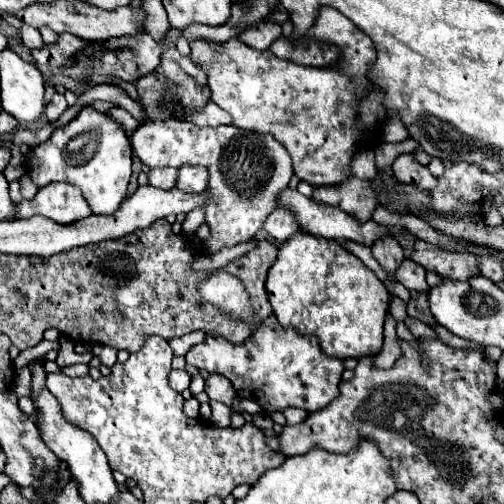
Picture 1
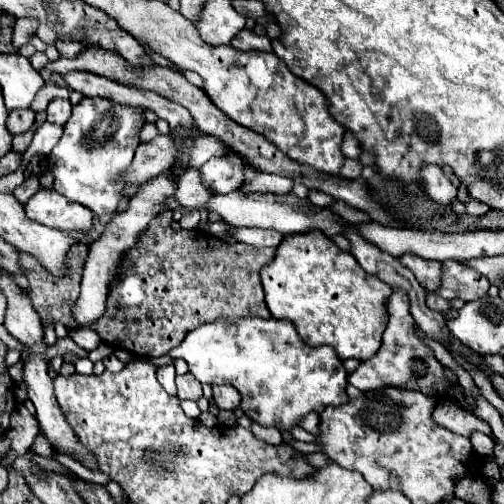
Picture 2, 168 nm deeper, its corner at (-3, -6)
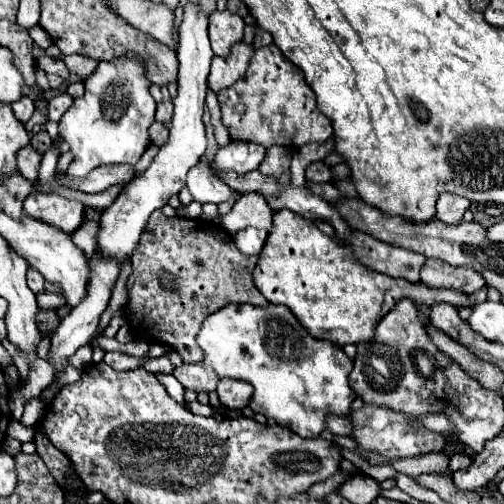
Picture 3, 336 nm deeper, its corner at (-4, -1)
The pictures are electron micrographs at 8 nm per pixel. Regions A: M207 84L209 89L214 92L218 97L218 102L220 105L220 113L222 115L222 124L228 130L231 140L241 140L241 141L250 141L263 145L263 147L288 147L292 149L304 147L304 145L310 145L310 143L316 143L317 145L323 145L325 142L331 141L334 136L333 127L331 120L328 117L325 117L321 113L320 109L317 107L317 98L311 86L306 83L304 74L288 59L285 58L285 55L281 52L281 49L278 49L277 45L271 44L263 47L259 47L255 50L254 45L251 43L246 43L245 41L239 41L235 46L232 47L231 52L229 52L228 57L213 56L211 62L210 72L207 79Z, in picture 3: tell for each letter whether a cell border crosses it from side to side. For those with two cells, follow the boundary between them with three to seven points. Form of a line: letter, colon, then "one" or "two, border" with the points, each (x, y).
A: two, border (256, 50), (250, 56), (244, 74), (216, 94)

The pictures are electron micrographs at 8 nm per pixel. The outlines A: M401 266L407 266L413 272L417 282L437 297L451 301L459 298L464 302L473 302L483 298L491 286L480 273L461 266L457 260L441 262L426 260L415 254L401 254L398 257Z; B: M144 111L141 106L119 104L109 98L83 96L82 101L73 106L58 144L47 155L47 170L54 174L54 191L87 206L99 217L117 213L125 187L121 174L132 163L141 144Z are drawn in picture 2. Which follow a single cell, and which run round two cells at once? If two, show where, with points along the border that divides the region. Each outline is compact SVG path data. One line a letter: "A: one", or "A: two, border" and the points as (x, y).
A: two, border (441, 263), (439, 282), (434, 291)
B: one

